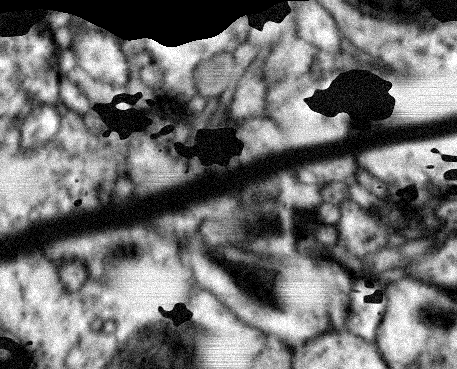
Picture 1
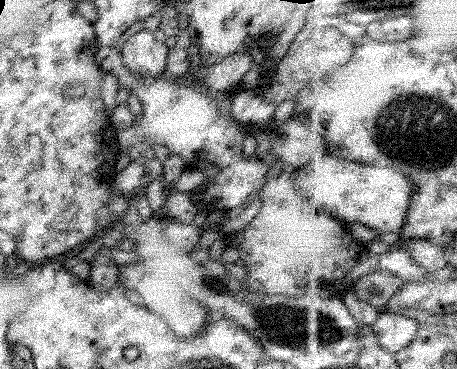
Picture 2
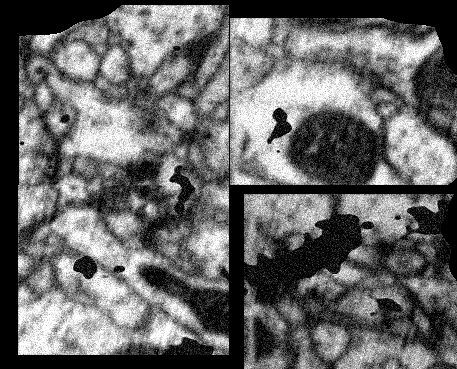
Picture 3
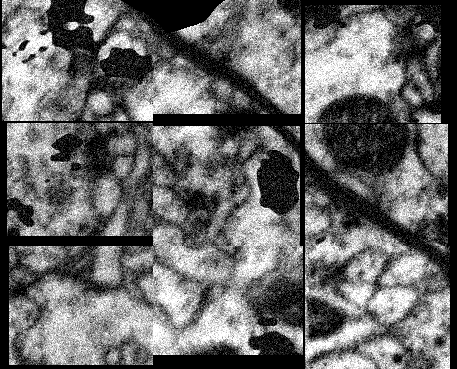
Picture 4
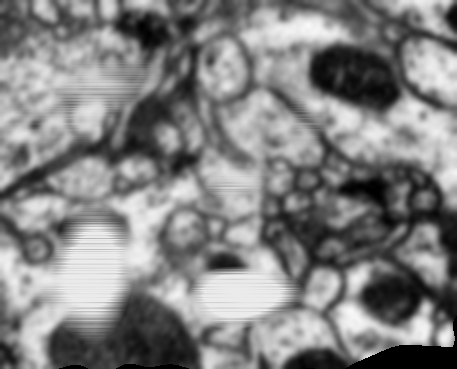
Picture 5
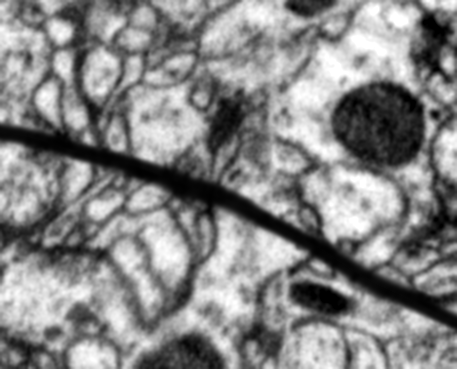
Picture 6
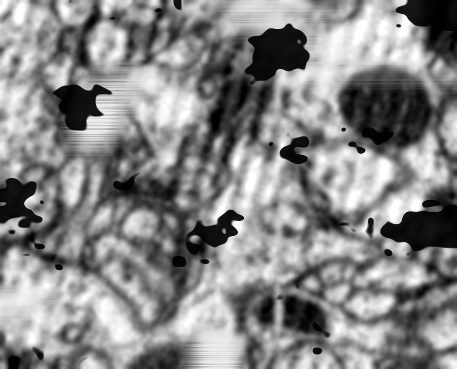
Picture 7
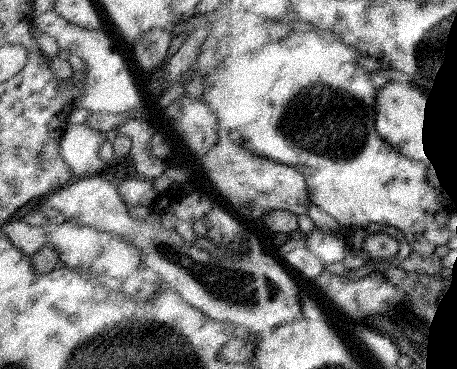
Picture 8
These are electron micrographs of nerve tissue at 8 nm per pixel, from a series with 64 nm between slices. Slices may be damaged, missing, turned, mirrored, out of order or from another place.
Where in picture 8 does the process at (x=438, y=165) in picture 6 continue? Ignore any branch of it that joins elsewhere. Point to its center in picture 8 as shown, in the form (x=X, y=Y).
(x=412, y=121)

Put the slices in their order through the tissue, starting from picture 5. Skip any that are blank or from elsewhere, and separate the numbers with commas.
5, 1, 8, 3, 2, 4, 7, 6

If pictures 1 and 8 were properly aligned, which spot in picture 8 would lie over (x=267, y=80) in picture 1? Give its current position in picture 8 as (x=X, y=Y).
(x=206, y=54)

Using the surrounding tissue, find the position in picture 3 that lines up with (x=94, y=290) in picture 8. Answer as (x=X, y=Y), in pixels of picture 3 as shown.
(x=87, y=318)

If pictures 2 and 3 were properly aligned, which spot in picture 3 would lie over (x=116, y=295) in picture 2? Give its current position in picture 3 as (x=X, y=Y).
(x=56, y=288)

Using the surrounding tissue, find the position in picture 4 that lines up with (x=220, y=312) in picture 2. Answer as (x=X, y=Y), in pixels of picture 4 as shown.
(x=216, y=293)

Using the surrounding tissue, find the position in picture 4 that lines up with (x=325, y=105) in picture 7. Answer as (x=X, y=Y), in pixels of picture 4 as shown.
(x=310, y=132)

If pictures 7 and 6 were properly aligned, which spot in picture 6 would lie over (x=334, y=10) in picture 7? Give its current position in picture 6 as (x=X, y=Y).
(x=330, y=23)

